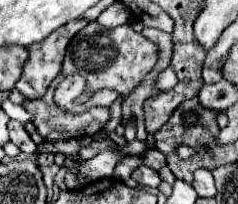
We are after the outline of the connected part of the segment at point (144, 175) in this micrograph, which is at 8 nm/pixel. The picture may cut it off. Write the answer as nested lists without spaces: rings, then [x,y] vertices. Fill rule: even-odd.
[[[146,165],[139,166],[131,177],[137,181],[137,185],[143,185],[143,187],[157,187],[161,183],[158,172]]]

